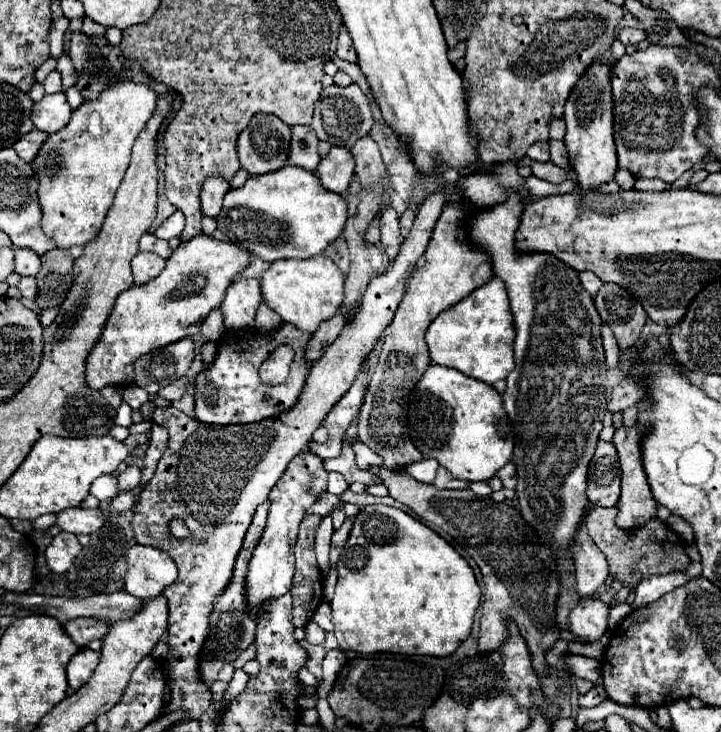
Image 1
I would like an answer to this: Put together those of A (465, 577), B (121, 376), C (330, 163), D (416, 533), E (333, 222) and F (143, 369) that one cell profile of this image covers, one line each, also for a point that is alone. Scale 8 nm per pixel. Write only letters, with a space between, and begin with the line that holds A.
A D
B
C
E
F

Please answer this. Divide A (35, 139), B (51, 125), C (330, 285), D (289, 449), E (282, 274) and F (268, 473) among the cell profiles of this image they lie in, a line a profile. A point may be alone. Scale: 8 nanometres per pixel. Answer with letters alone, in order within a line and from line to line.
A
B
C E
D F

